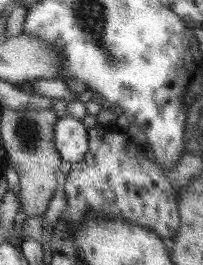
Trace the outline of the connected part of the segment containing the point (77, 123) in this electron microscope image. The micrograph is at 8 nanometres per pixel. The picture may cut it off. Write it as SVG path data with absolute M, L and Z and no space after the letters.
M63 116L55 123L53 142L63 162L80 162L88 151L88 129L82 119Z

